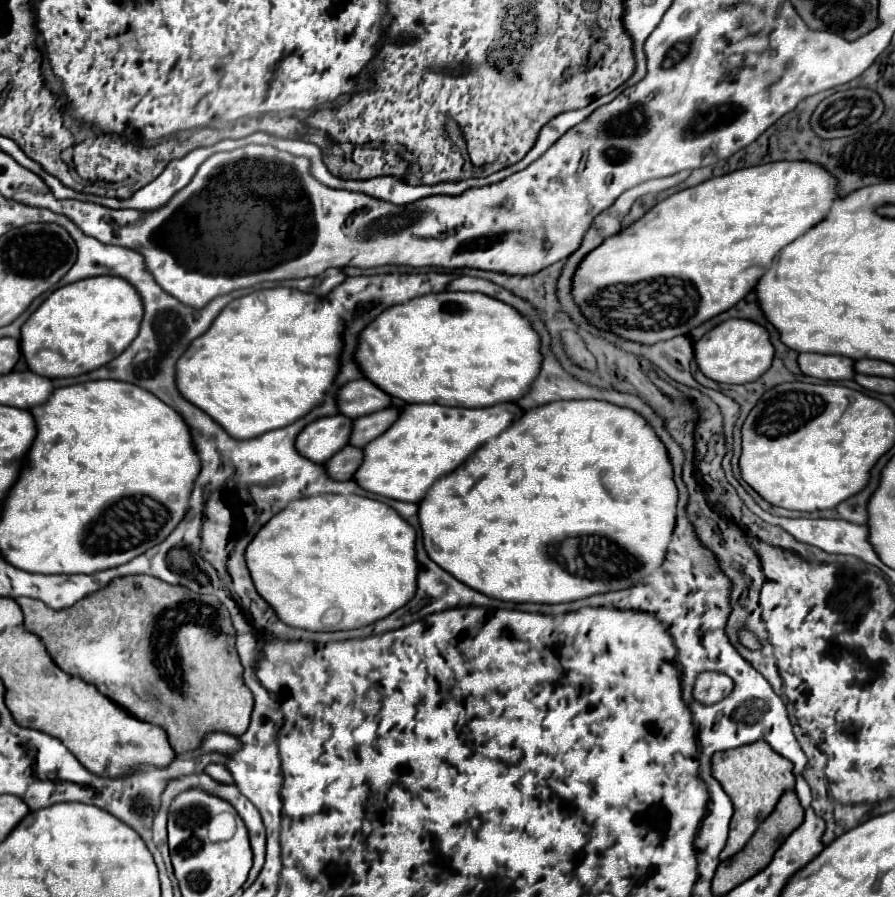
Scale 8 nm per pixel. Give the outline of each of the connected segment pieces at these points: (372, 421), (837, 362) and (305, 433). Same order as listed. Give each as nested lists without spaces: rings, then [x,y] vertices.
[[[385,408],[367,416],[359,416],[353,420],[353,440],[349,440],[351,446],[363,448],[367,442],[381,436],[399,416],[397,408]]]
[[[799,354],[797,364],[803,374],[819,380],[849,380],[855,376],[853,360],[833,354]]]
[[[343,414],[325,416],[307,424],[299,432],[295,448],[307,460],[311,458],[315,464],[325,464],[335,452],[347,446],[349,434],[351,434],[351,418]]]

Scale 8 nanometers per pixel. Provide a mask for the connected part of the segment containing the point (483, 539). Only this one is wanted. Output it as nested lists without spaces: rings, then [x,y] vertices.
[[[561,400],[553,404],[545,404],[541,408],[527,410],[513,428],[505,428],[507,432],[485,444],[477,456],[469,456],[453,476],[445,476],[445,480],[437,480],[433,488],[429,488],[429,496],[419,504],[419,524],[423,532],[423,546],[427,556],[435,560],[445,572],[467,584],[469,588],[497,598],[505,602],[539,602],[539,604],[559,604],[573,602],[593,594],[625,590],[631,586],[639,586],[645,582],[649,574],[653,574],[665,554],[675,526],[677,512],[677,488],[673,482],[673,468],[667,456],[663,442],[657,438],[653,428],[629,408],[615,406],[611,402],[599,400]]]

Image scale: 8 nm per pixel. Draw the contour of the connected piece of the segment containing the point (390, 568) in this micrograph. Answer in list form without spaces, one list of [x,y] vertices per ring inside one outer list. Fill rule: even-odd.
[[[317,494],[317,496],[307,496],[301,500],[295,500],[293,504],[287,504],[277,516],[273,516],[249,542],[247,550],[245,550],[245,562],[249,568],[249,574],[253,578],[255,590],[259,592],[259,596],[263,596],[267,600],[267,604],[273,608],[273,612],[277,612],[279,620],[283,624],[291,624],[293,628],[303,628],[311,632],[351,630],[373,624],[385,616],[389,616],[391,612],[395,612],[397,608],[405,606],[415,590],[417,590],[417,560],[415,560],[415,530],[387,504],[373,500],[373,498],[365,498],[365,496],[355,496],[355,494]],[[330,614],[341,614],[341,622],[333,623],[327,620]]]

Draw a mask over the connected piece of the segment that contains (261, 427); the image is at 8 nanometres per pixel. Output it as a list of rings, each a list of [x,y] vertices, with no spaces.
[[[269,288],[269,290],[257,290],[251,292],[247,296],[241,296],[237,300],[233,300],[229,306],[225,306],[221,310],[221,314],[215,318],[215,322],[211,324],[211,328],[203,334],[197,336],[189,348],[181,354],[181,360],[177,360],[177,390],[181,392],[181,396],[191,402],[193,406],[199,406],[203,412],[207,412],[219,426],[223,426],[223,430],[239,440],[249,440],[249,438],[257,438],[269,430],[277,430],[283,428],[291,422],[295,422],[297,418],[301,418],[303,414],[307,414],[315,404],[319,404],[325,396],[325,390],[329,388],[329,384],[335,380],[337,372],[339,372],[339,352],[341,352],[341,332],[343,332],[343,322],[339,318],[333,320],[325,320],[321,316],[321,298],[315,294],[305,294],[299,290],[291,290],[291,288]]]

